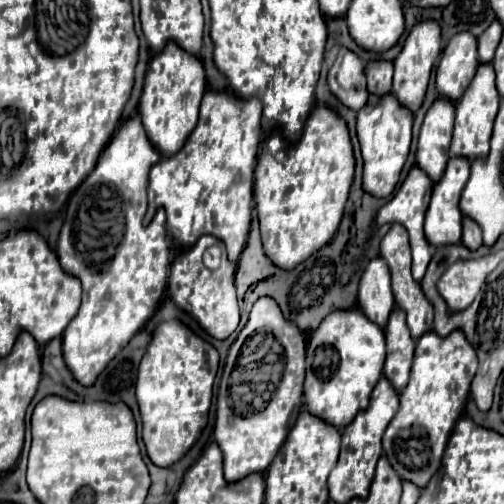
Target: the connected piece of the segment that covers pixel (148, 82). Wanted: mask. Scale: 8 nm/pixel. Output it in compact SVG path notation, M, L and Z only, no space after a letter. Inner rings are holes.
M169 42L165 50L151 60L145 78L145 88L139 100L139 116L143 120L147 138L163 154L163 158L177 154L177 150L181 150L181 146L187 142L189 134L197 124L203 94L205 70L201 62L193 54L179 48L175 42Z

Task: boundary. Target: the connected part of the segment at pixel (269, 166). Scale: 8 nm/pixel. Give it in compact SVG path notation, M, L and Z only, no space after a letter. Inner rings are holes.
M317 106L311 112L301 138L295 144L287 144L279 132L275 132L265 142L265 148L261 150L255 168L255 208L261 224L263 250L275 266L283 270L293 270L293 266L305 262L305 258L331 242L343 216L349 186L353 182L353 172L355 158L347 124L327 106Z

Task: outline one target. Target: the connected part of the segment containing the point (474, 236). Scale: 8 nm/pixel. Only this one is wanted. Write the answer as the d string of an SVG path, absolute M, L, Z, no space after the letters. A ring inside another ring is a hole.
M463 218L463 240L461 242L465 246L469 246L469 250L477 250L483 244L481 242L481 228L471 218Z

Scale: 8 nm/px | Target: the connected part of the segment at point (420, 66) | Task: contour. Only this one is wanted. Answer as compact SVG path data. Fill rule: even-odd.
M433 20L427 22L419 22L417 26L413 26L411 34L405 40L405 46L401 50L401 54L395 60L395 76L393 76L393 94L399 100L401 106L405 106L407 110L411 110L413 114L421 108L425 92L427 92L427 84L429 84L429 76L431 70L435 66L437 56L441 54L441 30L439 24Z

